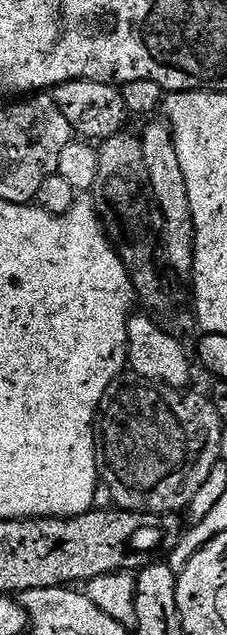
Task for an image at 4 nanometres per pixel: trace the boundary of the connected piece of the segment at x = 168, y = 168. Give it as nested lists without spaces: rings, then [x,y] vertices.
[[[167,121],[152,122],[145,128],[140,138],[142,156],[146,156],[146,172],[150,172],[152,199],[162,212],[164,227],[160,233],[160,249],[164,252],[164,261],[173,275],[191,275],[194,268],[196,251],[196,229],[194,216],[190,212],[190,196],[186,188],[186,176],[182,176],[182,166],[178,164],[178,154],[172,140],[172,127]]]

